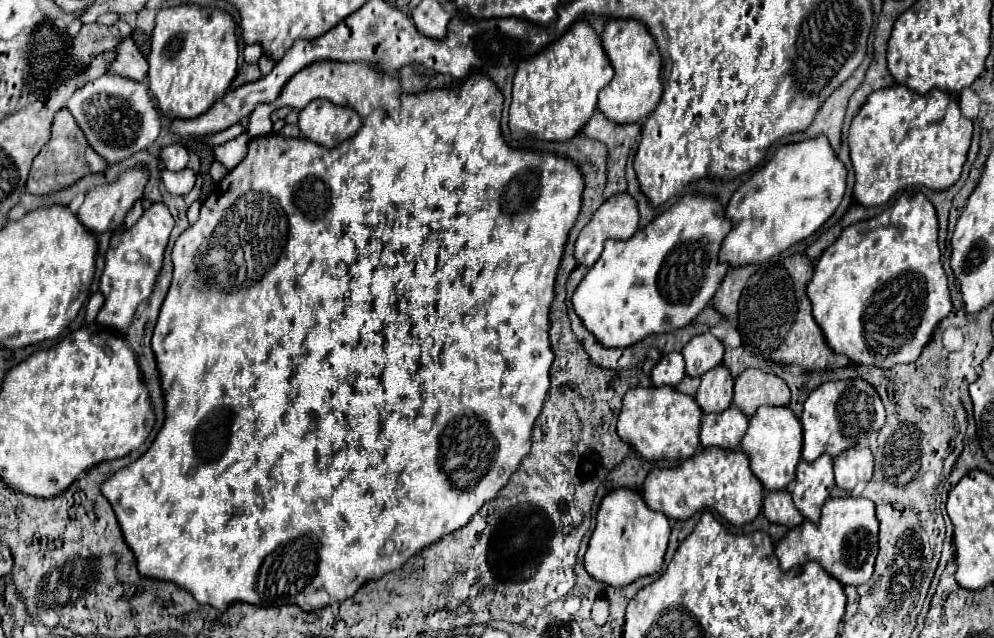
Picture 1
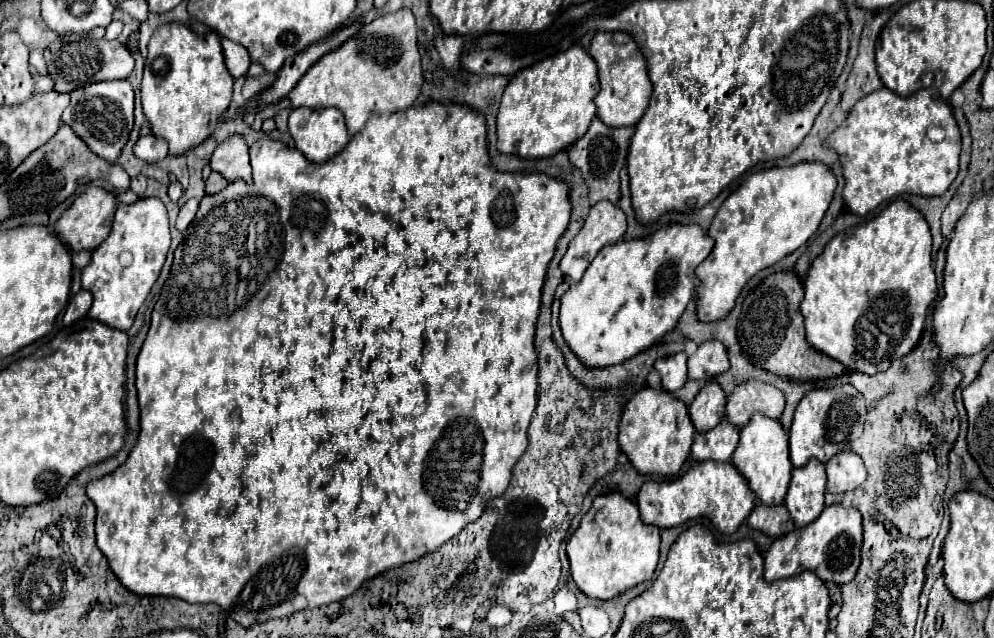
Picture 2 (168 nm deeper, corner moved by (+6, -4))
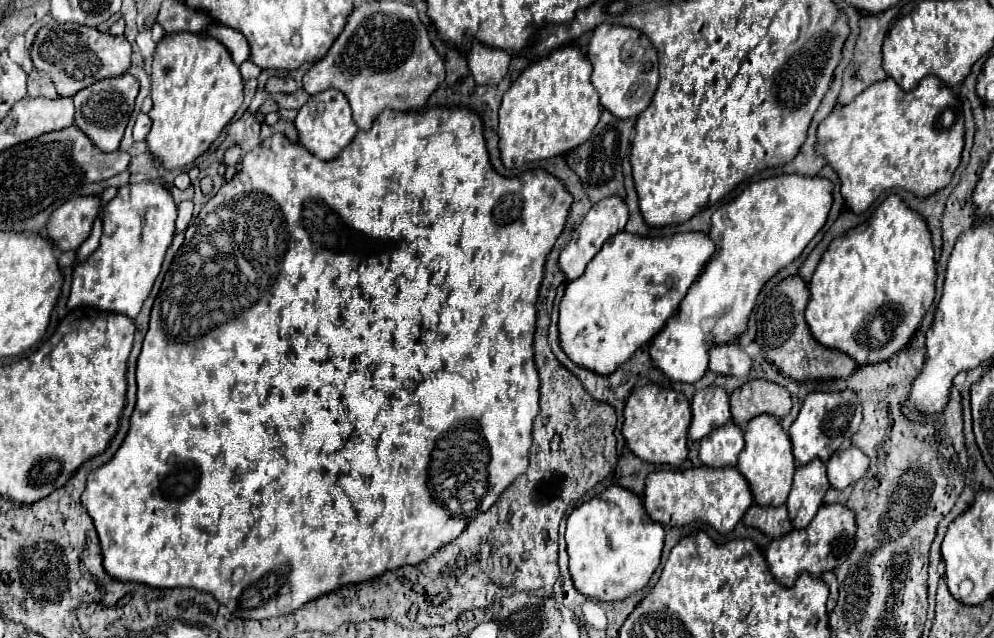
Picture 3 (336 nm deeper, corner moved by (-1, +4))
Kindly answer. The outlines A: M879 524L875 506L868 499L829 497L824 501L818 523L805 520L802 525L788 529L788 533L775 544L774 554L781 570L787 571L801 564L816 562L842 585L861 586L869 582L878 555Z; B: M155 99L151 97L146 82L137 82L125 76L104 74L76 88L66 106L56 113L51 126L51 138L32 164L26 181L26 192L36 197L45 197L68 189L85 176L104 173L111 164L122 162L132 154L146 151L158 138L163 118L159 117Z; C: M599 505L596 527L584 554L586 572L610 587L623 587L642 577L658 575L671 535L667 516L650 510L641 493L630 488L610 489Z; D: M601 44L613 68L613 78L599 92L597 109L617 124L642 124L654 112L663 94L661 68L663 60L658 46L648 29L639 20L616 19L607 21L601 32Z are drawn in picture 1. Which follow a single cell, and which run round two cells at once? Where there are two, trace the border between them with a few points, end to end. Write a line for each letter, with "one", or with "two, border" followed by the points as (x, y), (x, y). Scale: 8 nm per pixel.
A: one
B: two, border (64, 107), (74, 118), (89, 145), (108, 165)
C: one
D: one

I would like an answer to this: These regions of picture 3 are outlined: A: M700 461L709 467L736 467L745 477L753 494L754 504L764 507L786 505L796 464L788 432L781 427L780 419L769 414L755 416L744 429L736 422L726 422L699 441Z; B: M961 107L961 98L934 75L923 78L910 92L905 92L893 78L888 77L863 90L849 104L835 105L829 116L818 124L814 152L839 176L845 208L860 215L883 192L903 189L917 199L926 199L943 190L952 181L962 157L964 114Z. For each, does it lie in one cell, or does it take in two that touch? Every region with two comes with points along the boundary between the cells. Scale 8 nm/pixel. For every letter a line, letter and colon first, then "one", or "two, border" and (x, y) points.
A: two, border (744, 429), (743, 447), (738, 453), (736, 466)
B: one

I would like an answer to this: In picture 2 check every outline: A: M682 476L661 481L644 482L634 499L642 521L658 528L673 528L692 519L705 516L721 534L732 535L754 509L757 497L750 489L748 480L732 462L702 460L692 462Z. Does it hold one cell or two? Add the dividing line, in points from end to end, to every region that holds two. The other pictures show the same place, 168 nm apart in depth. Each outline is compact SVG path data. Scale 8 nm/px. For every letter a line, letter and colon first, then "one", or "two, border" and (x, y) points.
A: one

